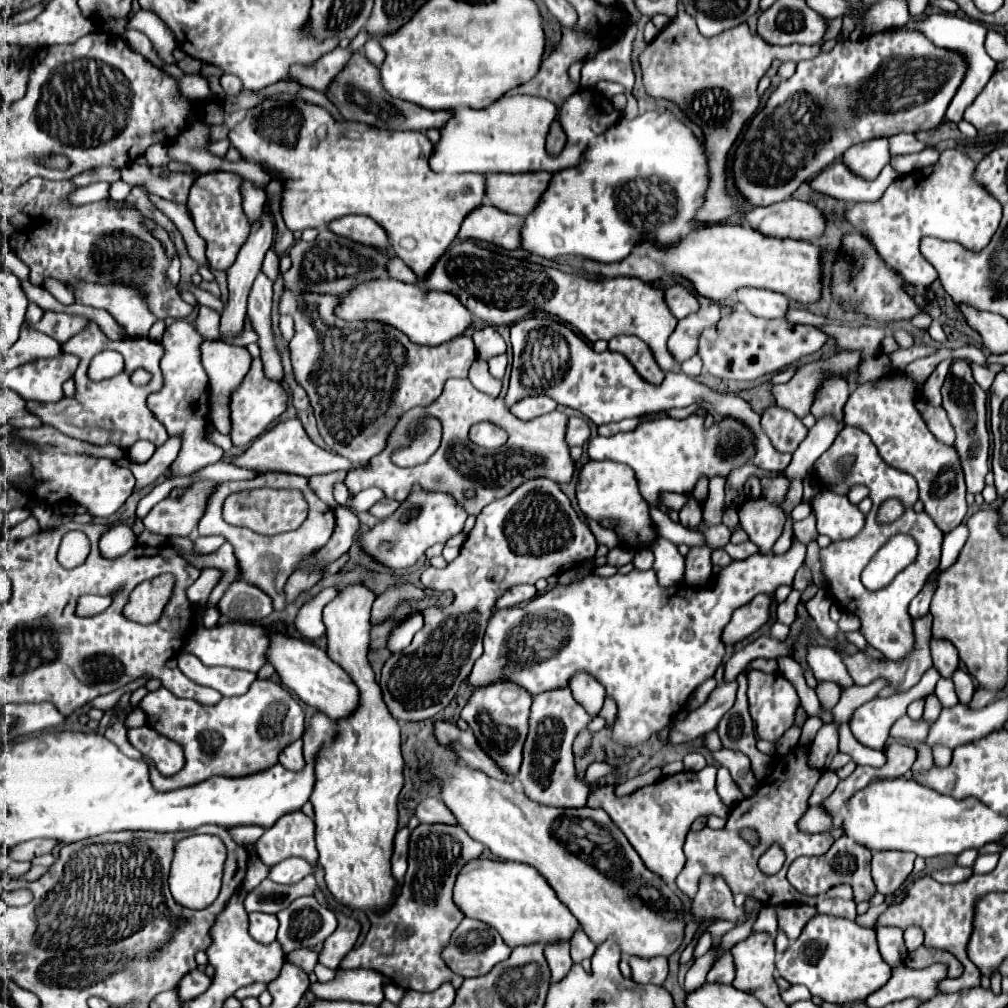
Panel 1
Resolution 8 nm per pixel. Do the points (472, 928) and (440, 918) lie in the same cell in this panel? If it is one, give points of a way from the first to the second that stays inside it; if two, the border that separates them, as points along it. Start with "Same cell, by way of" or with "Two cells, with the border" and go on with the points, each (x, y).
Two cells, with the border (464, 978), (450, 969), (450, 966), (443, 960), (442, 953), (448, 946), (448, 943), (450, 943), (456, 927), (466, 918)

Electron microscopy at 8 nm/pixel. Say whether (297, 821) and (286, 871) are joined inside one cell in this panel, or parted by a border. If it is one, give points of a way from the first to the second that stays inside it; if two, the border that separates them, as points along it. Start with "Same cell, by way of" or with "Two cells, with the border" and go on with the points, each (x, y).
Two cells, with the border (272, 866), (284, 861), (284, 859), (294, 857), (305, 859), (306, 861), (309, 861), (311, 864), (316, 865)

